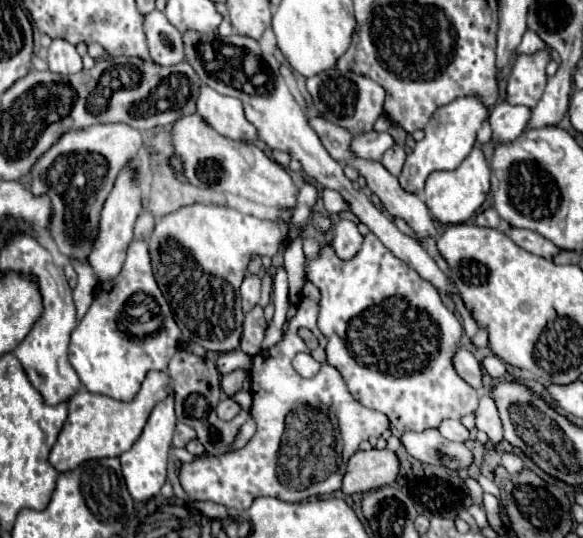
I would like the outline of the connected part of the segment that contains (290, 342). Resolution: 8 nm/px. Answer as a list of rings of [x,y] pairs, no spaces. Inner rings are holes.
[[[307,282],[303,292],[301,292],[301,304],[297,306],[297,316],[289,322],[289,330],[283,336],[279,344],[275,344],[269,350],[259,352],[253,356],[253,366],[251,366],[251,394],[253,394],[253,406],[251,406],[251,416],[257,424],[255,436],[235,452],[227,452],[227,456],[209,456],[209,458],[197,458],[191,464],[181,466],[181,486],[189,494],[191,500],[211,500],[217,504],[225,504],[227,508],[239,508],[245,510],[251,506],[251,502],[257,496],[275,496],[285,502],[301,502],[311,496],[325,496],[333,494],[337,488],[341,488],[341,478],[345,474],[347,460],[359,450],[359,444],[367,440],[369,436],[381,436],[389,428],[389,420],[385,414],[361,406],[345,388],[345,382],[341,374],[325,362],[325,344],[327,338],[319,332],[317,328],[317,300],[319,300],[319,290]],[[299,328],[309,328],[317,340],[319,348],[309,350],[305,342],[297,336]],[[297,352],[309,352],[313,358],[321,362],[321,370],[317,376],[305,380],[301,378],[293,366],[291,358]]]

